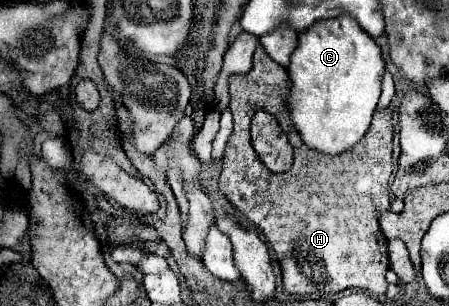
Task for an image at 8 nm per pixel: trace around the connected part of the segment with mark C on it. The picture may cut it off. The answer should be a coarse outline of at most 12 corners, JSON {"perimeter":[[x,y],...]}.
{"perimeter":[[352,16],[298,34],[292,122],[306,146],[350,150],[386,64]]}

